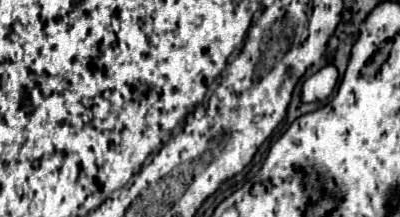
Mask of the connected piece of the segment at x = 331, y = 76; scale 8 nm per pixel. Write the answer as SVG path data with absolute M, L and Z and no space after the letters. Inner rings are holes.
M333 64L323 66L319 72L315 72L313 76L309 76L303 82L301 100L303 102L321 102L321 100L329 98L333 88L335 88L335 84L337 84L337 80L339 80L337 68Z

